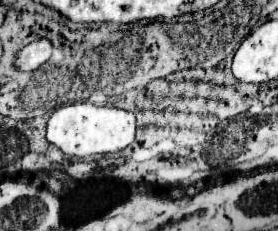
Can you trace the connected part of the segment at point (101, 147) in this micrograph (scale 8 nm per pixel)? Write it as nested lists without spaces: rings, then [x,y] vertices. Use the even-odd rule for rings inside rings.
[[[69,103],[53,111],[47,121],[47,141],[69,157],[89,157],[117,153],[135,141],[135,113],[115,107],[95,107],[93,103]]]

